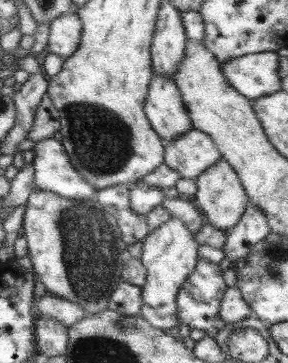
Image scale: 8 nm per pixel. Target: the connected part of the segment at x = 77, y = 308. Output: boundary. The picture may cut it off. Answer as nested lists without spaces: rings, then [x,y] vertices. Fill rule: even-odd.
[[[49,293],[39,300],[38,308],[42,316],[53,317],[70,328],[82,322],[87,314],[79,303],[73,303],[69,299],[61,299],[59,295]]]

